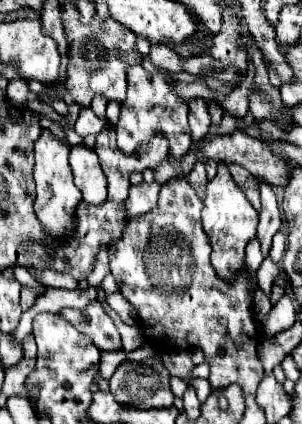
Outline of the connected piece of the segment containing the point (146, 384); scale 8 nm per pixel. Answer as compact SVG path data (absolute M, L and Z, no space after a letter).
M123 362L111 376L111 392L119 404L131 404L139 408L167 408L175 396L169 386L169 374L151 372L147 378L139 378L133 362Z

